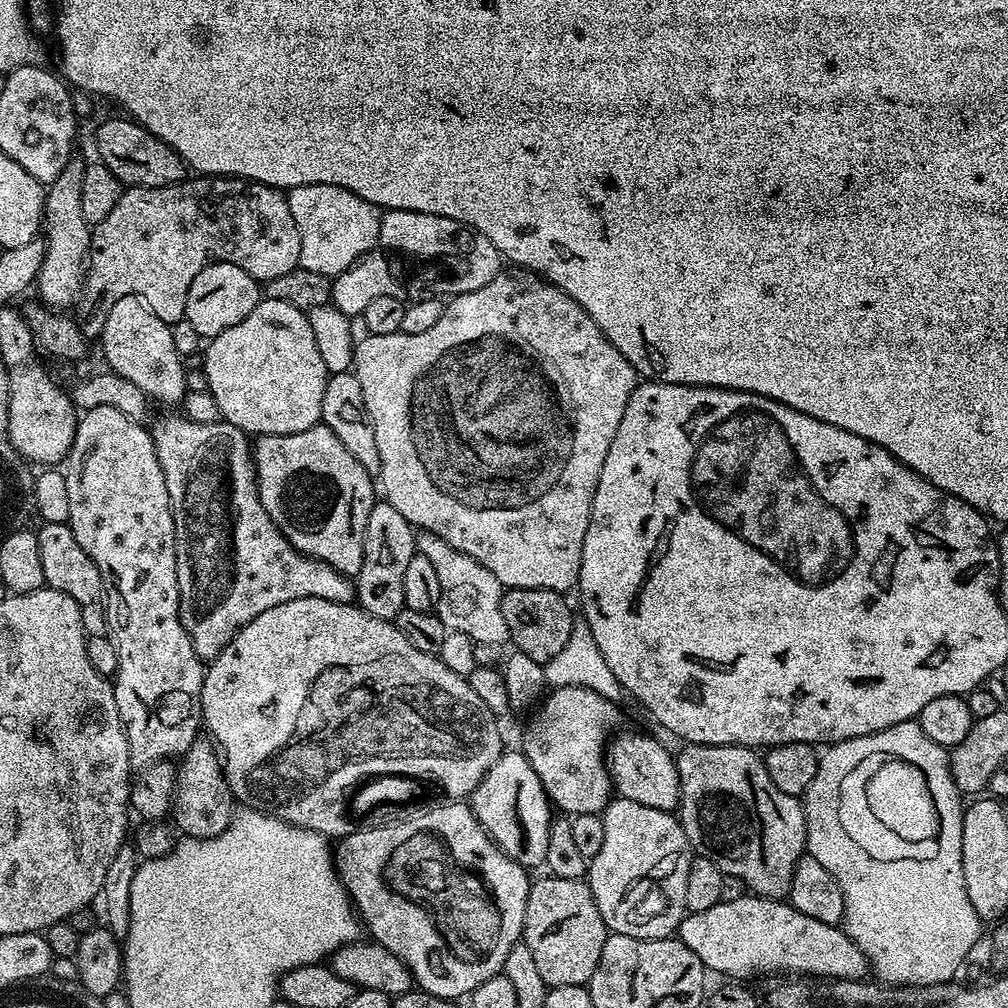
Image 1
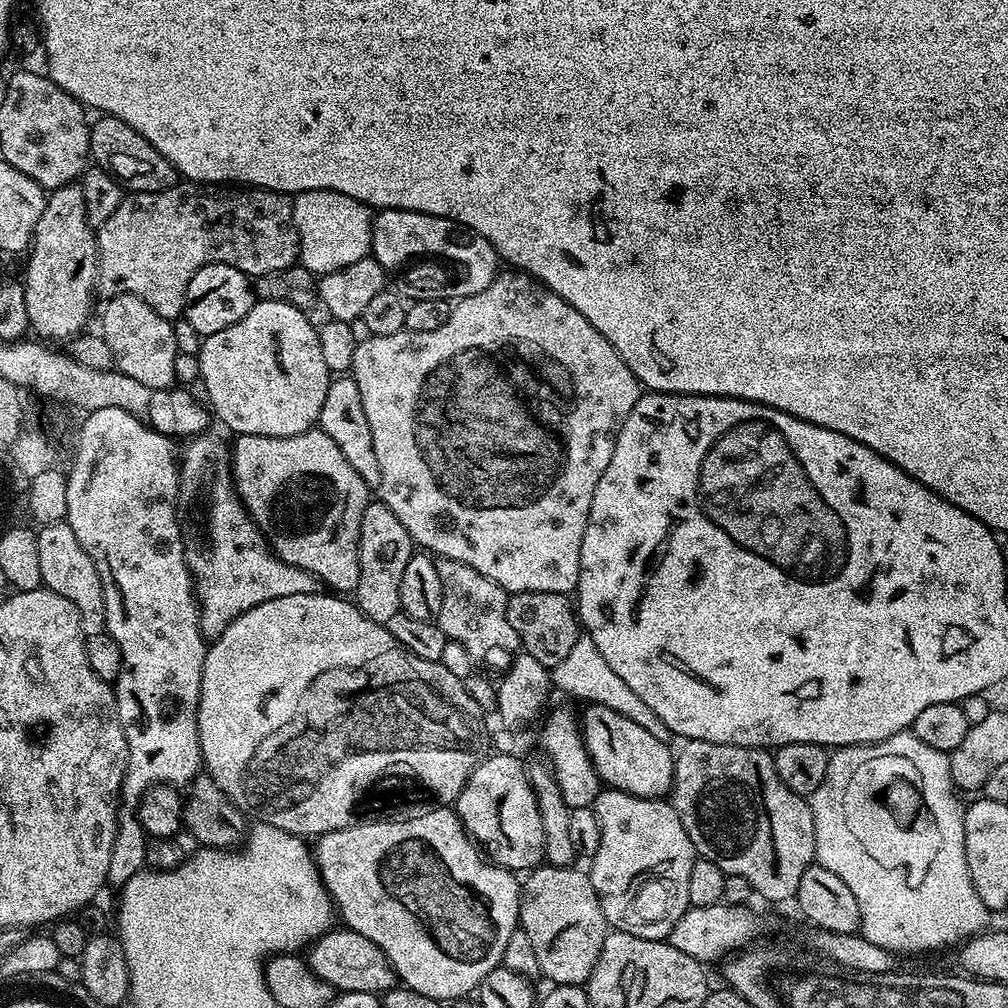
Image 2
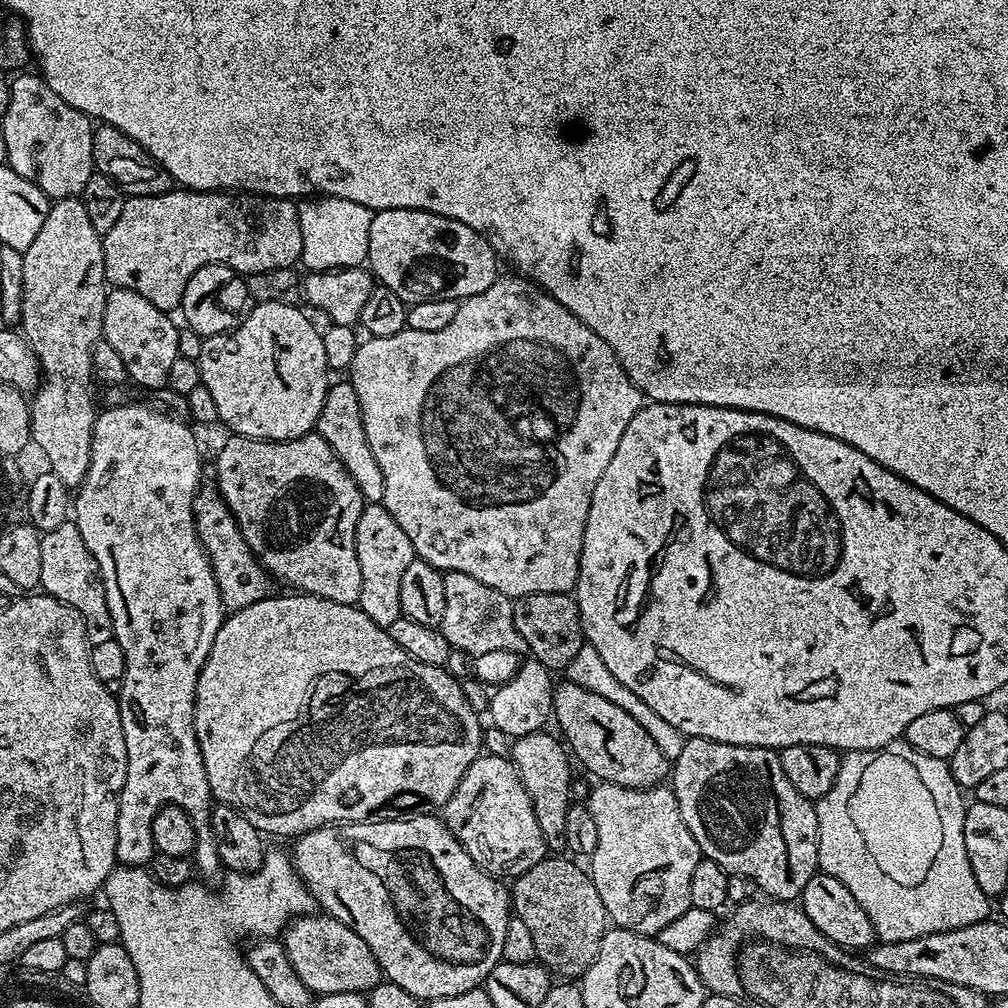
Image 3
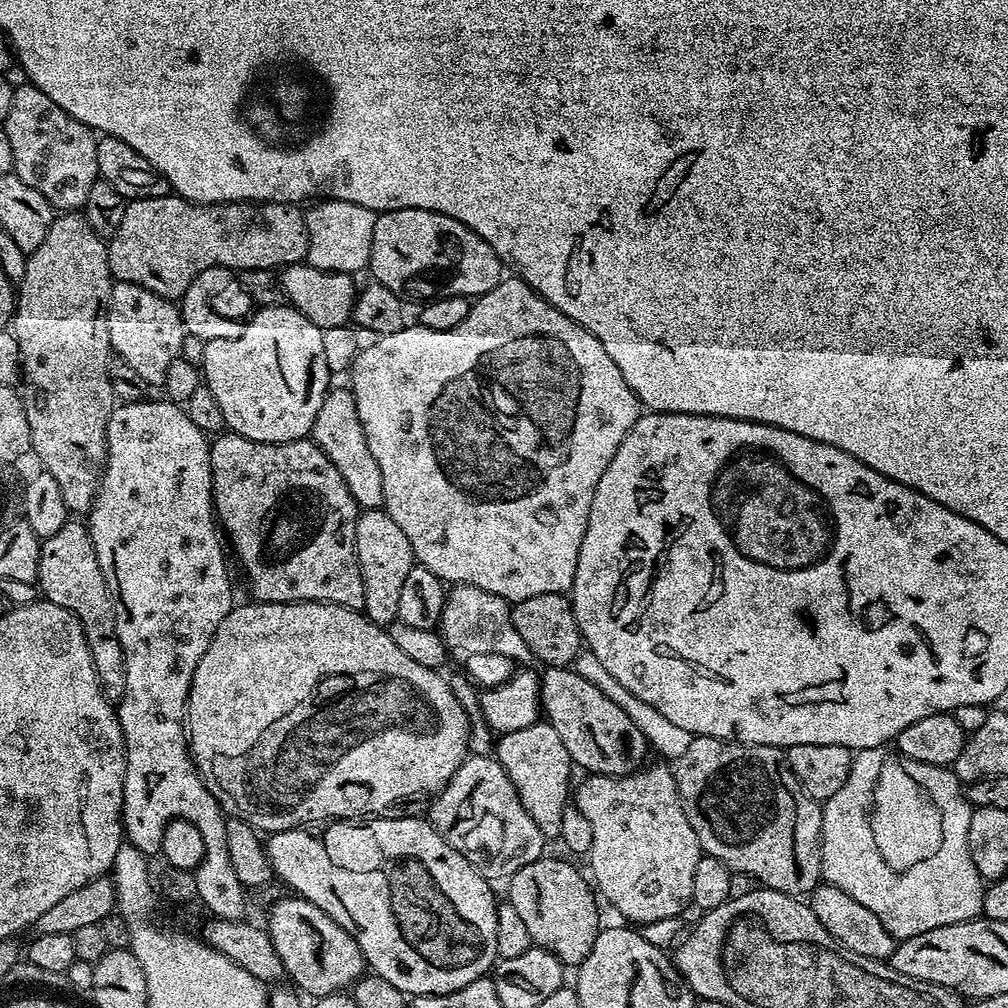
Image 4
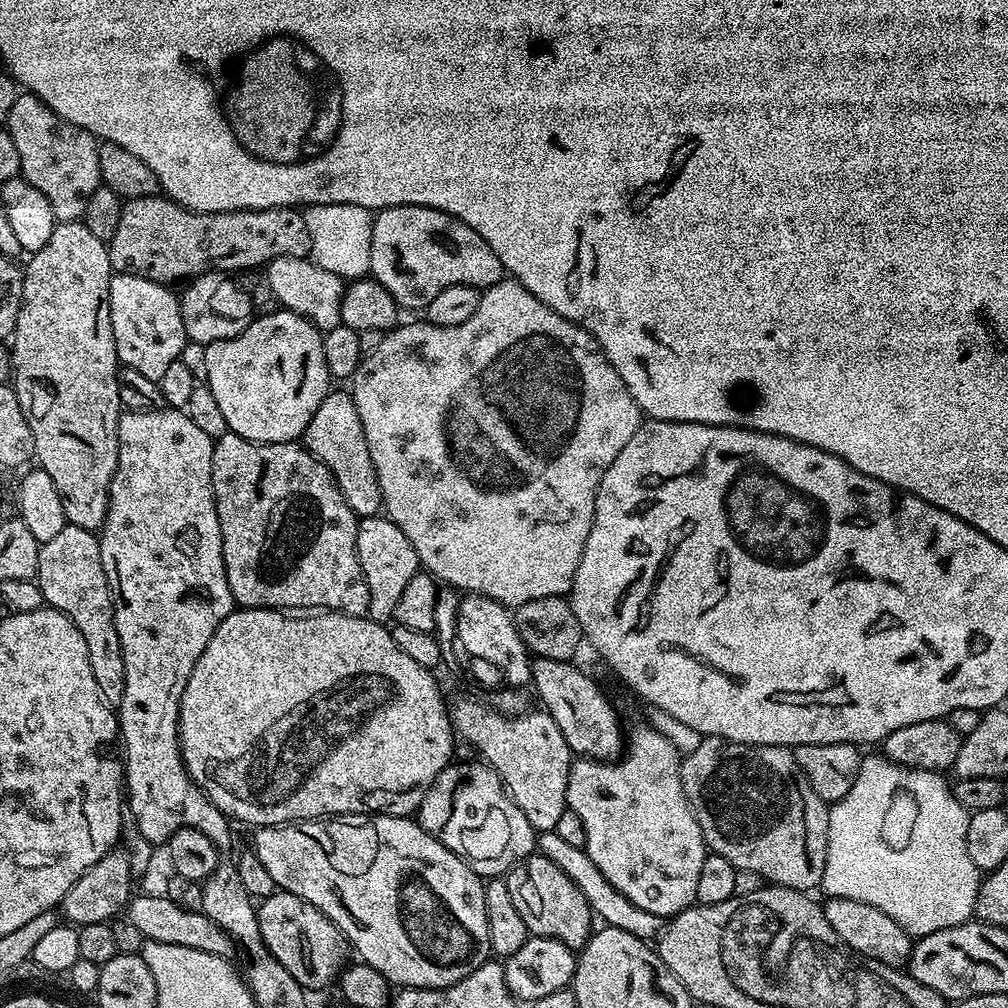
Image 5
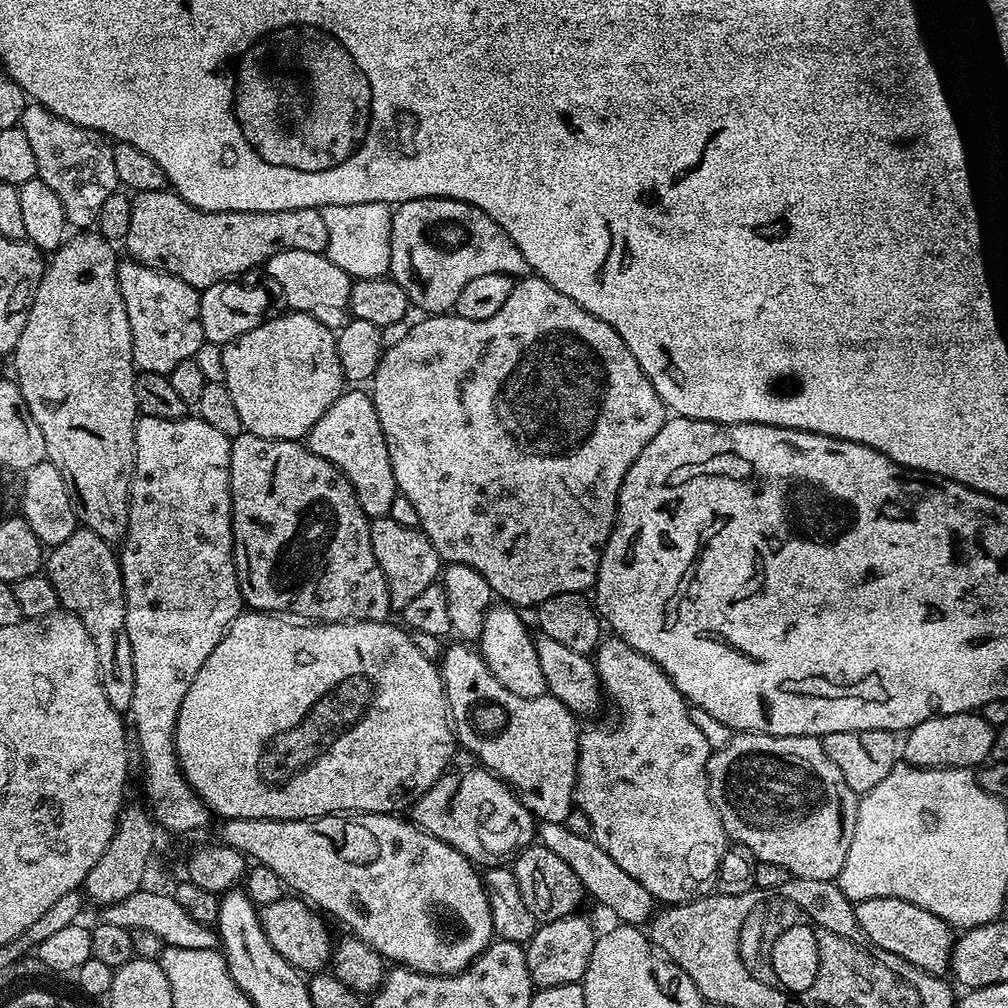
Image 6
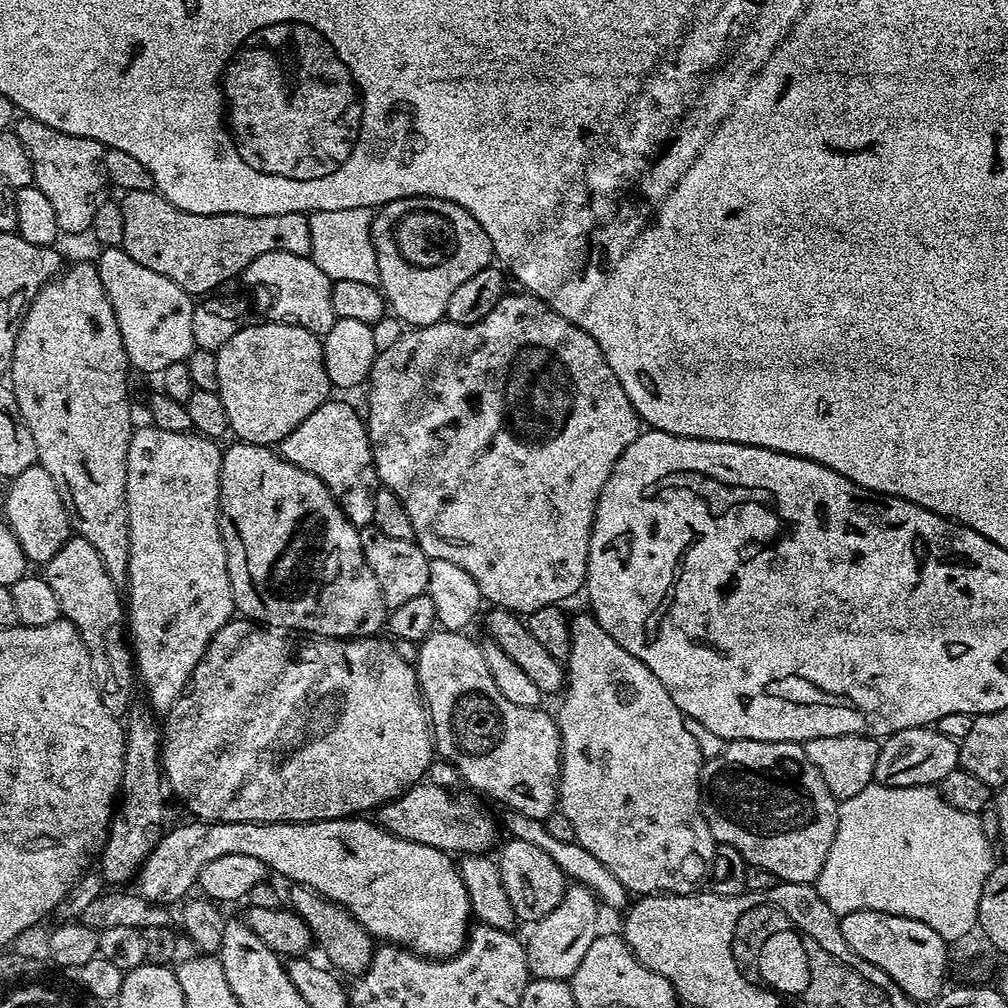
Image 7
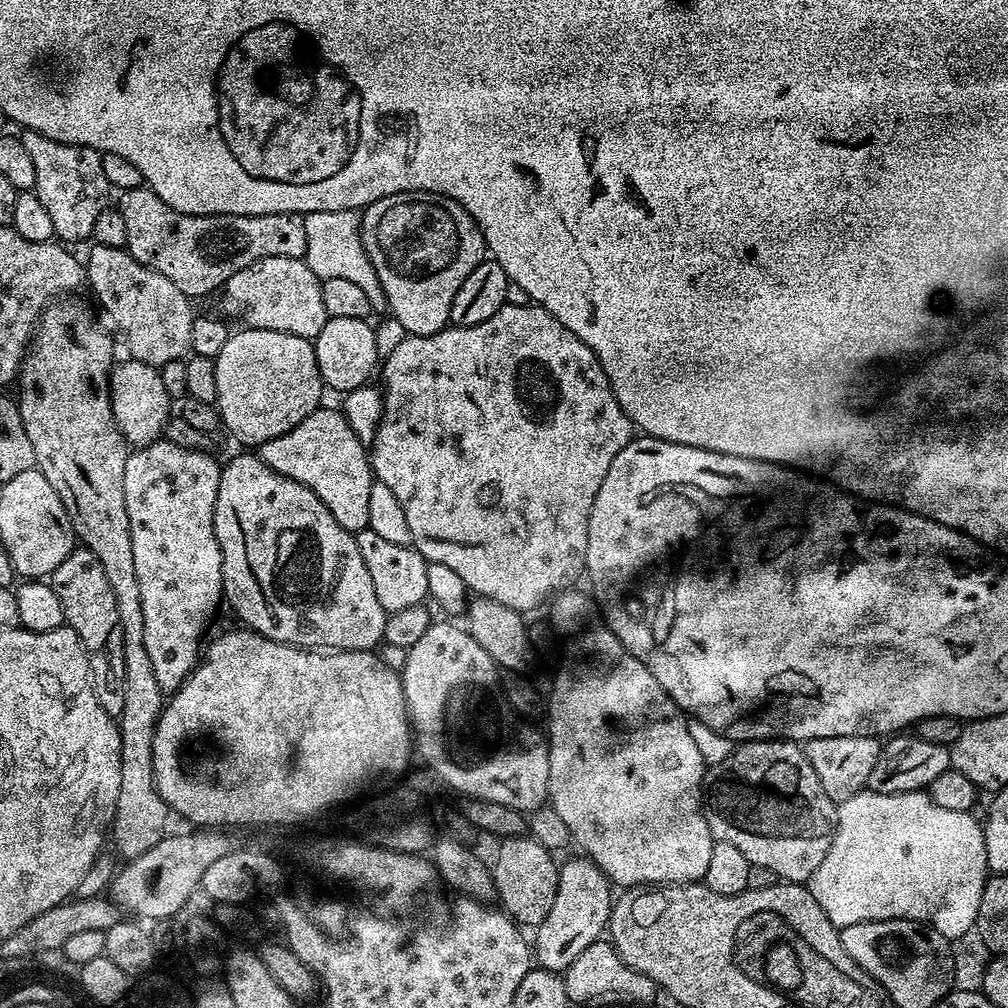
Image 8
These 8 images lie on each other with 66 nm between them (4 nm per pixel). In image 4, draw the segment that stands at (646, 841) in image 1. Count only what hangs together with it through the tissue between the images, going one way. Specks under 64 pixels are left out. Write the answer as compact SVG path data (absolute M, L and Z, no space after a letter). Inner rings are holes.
M649 763L639 770L629 772L627 776L588 774L574 788L574 806L586 814L590 827L594 830L594 846L590 853L591 879L599 895L603 899L605 896L628 919L625 921L636 926L680 916L683 908L692 904L694 866L698 866L702 855L694 826L690 826L684 813L673 769L667 763L656 763L660 764Z

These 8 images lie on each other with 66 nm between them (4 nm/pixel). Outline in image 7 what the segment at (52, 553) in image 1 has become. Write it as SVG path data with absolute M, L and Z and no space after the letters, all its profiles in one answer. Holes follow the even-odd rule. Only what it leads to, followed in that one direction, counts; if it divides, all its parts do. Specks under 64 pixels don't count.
M73 535L43 565L42 575L46 582L50 582L50 590L54 590L58 598L63 619L70 621L80 631L80 640L88 647L88 653L92 659L92 677L96 683L96 689L100 691L102 706L110 710L110 714L117 718L127 717L129 708L133 707L132 680L134 684L134 657L130 651L129 641L126 639L126 606L122 601L121 591L113 583L110 574L106 574L106 566L102 566L102 558L98 558L98 550L86 542L86 538Z

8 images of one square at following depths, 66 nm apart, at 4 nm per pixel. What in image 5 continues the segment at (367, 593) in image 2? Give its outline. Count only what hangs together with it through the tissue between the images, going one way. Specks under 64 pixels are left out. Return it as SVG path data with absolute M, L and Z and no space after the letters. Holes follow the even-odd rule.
M377 514L375 516L366 516L356 526L356 553L364 571L366 586L370 590L368 619L377 622L391 621L396 615L398 598L402 598L402 590L406 590L406 586L410 583L410 578L414 578L414 574L421 571L422 568L418 554L410 542L410 538L406 538L406 534L402 534L402 530L393 520L389 520L387 515Z

